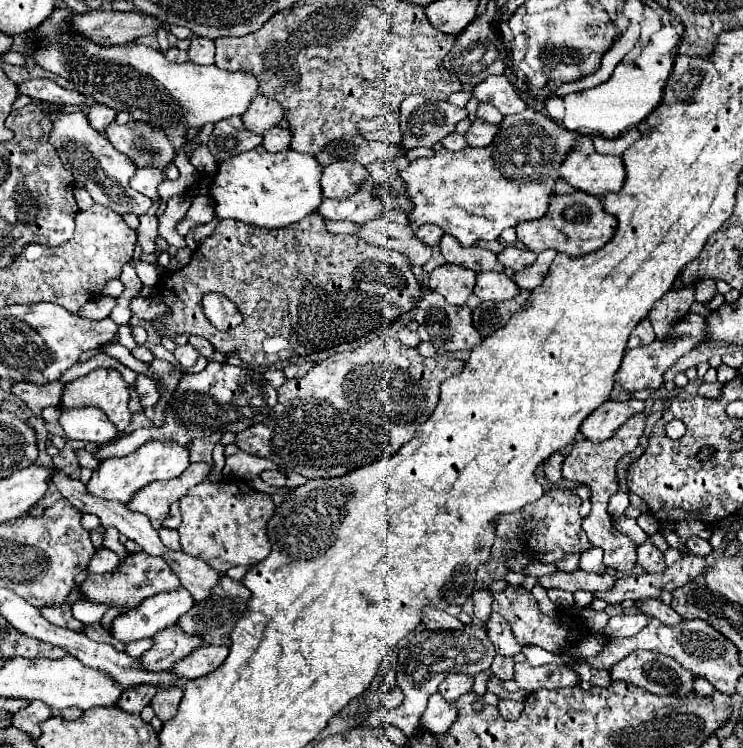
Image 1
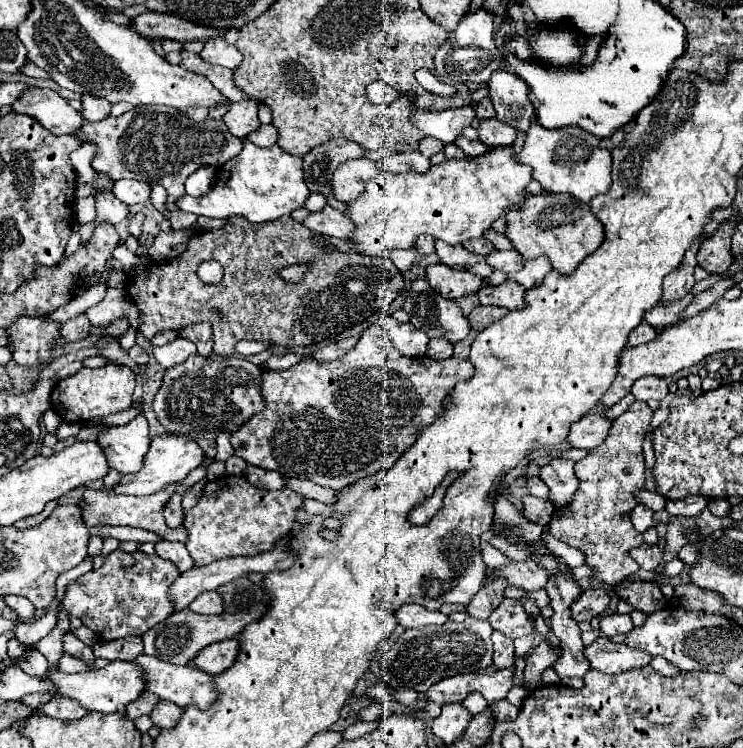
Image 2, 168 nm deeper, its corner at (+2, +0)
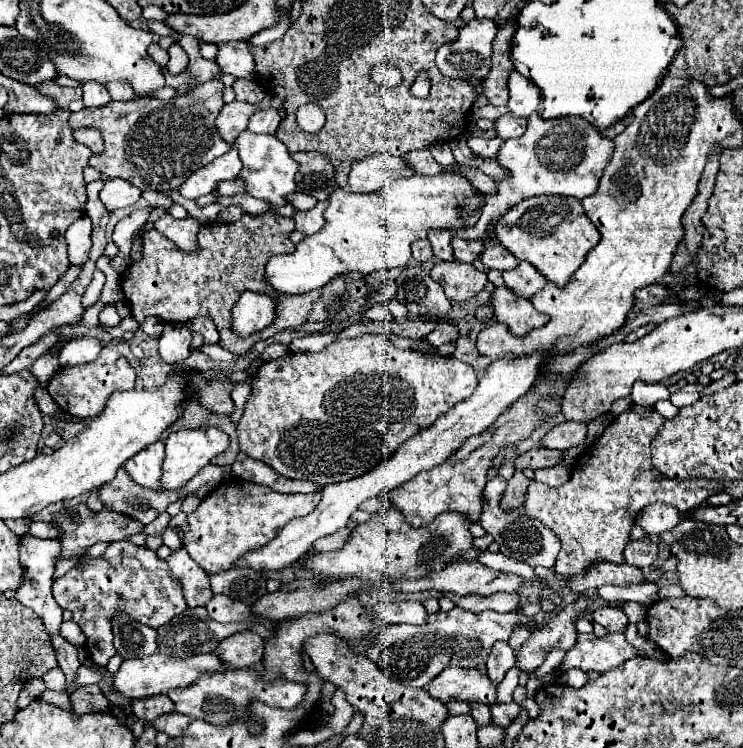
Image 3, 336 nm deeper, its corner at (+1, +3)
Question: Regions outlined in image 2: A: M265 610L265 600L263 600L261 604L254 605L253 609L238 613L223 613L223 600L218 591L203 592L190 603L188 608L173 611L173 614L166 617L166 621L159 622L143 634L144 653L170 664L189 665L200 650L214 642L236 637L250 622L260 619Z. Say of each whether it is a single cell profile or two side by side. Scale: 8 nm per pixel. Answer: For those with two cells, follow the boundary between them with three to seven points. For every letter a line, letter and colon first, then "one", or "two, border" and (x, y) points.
A: two, border (188, 608), (202, 614), (222, 613)

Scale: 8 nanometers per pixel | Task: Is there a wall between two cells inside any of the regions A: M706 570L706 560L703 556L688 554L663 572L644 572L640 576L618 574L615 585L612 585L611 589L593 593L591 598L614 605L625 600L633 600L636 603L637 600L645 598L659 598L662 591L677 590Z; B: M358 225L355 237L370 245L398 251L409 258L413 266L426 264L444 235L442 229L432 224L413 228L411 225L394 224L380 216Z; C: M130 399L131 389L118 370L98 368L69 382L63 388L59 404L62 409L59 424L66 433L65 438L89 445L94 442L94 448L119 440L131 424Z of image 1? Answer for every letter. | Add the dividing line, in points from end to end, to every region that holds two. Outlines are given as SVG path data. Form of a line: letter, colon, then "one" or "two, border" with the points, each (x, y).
A: one
B: two, border (414, 228), (414, 234), (428, 246), (434, 248)
C: two, border (62, 409), (95, 406), (101, 409), (116, 427), (124, 433)

